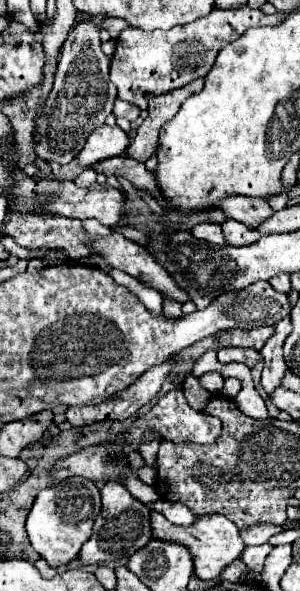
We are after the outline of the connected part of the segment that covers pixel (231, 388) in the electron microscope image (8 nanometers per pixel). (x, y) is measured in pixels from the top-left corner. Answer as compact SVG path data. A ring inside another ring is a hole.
M226 378L224 380L224 388L222 388L222 394L228 396L228 398L236 398L236 394L240 392L242 388L242 382L238 378Z

